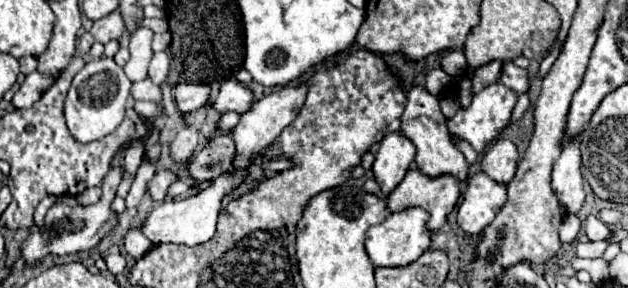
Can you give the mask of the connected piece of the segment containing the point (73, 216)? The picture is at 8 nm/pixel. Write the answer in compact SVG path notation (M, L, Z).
M122 146L110 162L110 170L106 174L106 186L102 186L102 198L100 198L98 204L94 204L94 206L80 206L78 204L76 208L68 208L66 204L54 204L48 210L46 226L42 226L42 230L38 230L38 232L32 232L22 246L22 256L26 258L28 264L34 264L36 260L42 260L42 256L46 256L46 254L66 256L66 254L76 254L76 252L82 252L82 250L90 250L116 226L116 212L110 208L110 202L114 200L116 188L122 180L124 150L126 150L126 146Z

